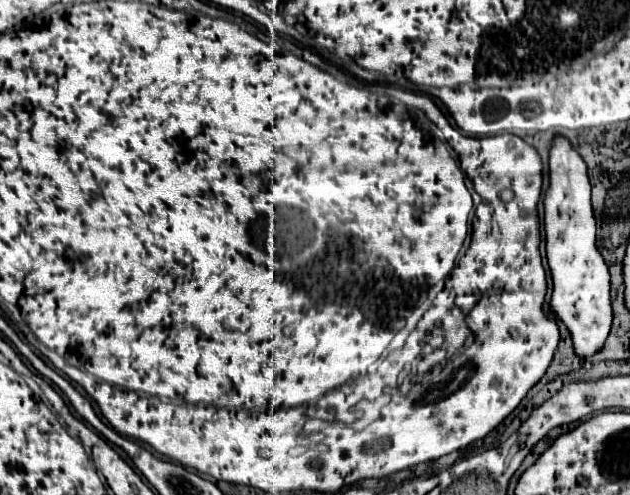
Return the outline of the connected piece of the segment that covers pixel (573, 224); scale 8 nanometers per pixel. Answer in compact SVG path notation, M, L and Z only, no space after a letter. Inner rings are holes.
M555 138L549 158L551 186L545 196L545 234L547 234L547 260L553 276L553 312L567 324L575 352L579 356L595 354L611 326L611 276L607 264L597 250L597 226L591 208L591 184L587 166L571 148L569 140Z

